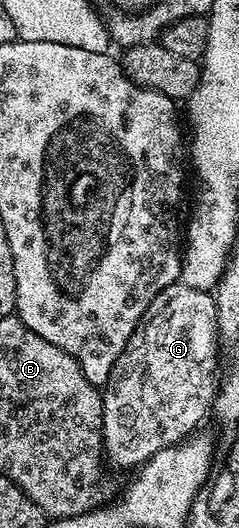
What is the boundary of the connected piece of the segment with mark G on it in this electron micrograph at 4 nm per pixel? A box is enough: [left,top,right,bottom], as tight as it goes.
[100,282,222,469]

